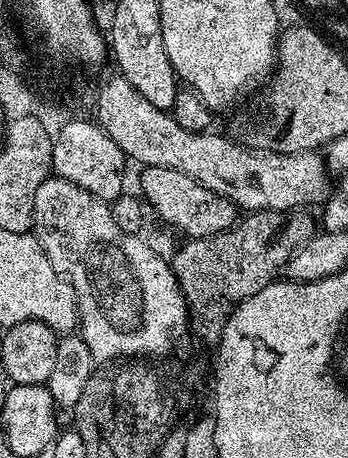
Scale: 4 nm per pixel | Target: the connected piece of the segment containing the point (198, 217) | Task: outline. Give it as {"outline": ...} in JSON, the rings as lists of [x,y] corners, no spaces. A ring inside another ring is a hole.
{"outline":[[[146,167],[139,172],[139,194],[149,208],[156,210],[156,215],[164,223],[169,223],[176,231],[185,231],[188,239],[201,239],[222,233],[238,219],[238,208],[226,197],[198,185],[194,177],[178,173],[178,169]]]}

